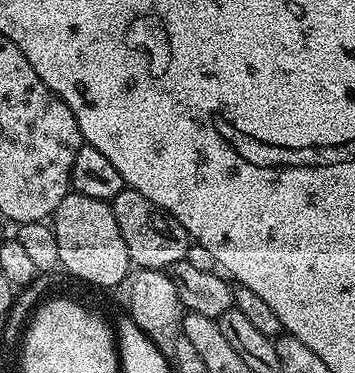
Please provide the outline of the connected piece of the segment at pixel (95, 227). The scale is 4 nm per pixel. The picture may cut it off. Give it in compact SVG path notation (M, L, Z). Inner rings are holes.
M70 193L66 197L62 197L58 209L50 216L50 226L54 237L58 237L60 267L63 270L68 270L74 278L81 279L82 282L89 283L92 287L114 289L127 277L133 262L128 256L126 241L122 241L122 232L118 229L118 221L114 221L111 202Z

